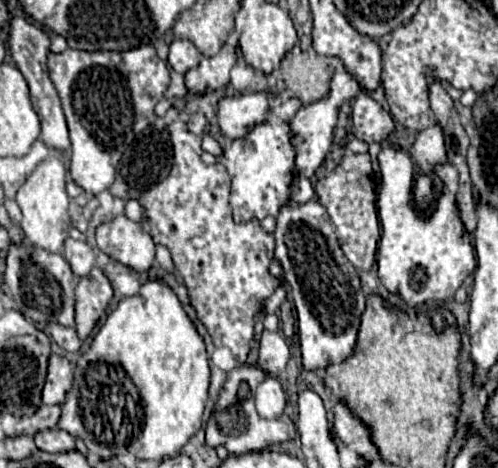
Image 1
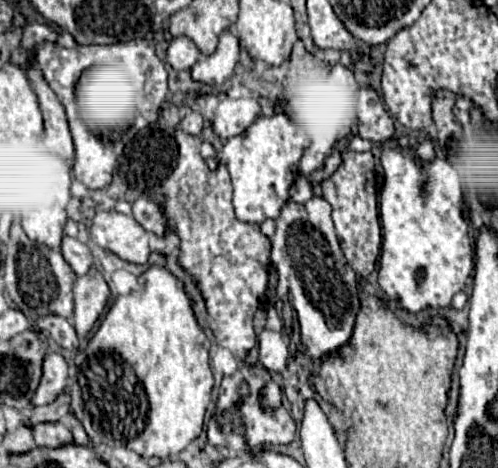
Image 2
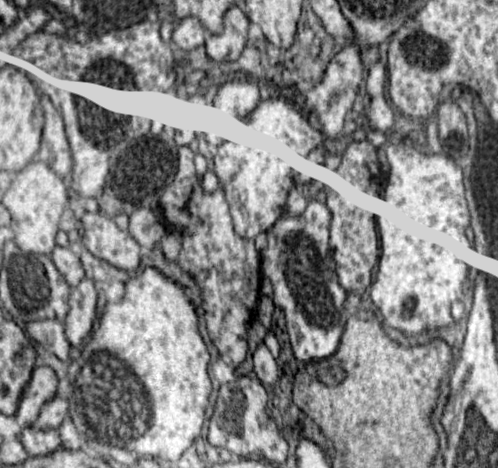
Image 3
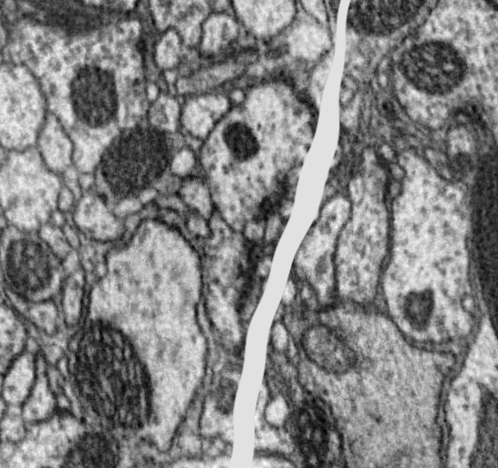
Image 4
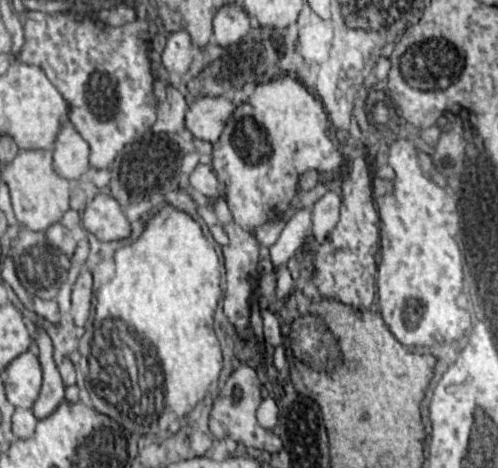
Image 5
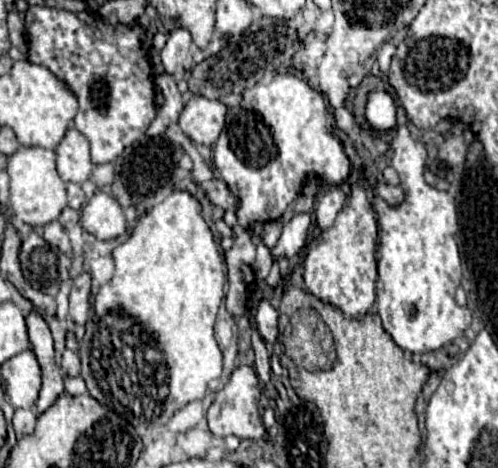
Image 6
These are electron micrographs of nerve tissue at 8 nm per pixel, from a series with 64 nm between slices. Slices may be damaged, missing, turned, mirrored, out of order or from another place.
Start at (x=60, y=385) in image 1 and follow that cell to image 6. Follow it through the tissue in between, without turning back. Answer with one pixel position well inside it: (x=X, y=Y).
(x=22, y=377)

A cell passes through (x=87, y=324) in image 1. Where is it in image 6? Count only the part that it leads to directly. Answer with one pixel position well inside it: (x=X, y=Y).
(x=80, y=293)

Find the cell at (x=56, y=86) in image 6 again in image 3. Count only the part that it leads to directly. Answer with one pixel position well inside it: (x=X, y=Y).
(x=11, y=126)

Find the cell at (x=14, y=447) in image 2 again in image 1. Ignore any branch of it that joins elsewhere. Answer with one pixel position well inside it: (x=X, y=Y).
(x=18, y=449)

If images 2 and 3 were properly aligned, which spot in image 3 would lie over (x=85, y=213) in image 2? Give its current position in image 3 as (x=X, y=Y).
(x=78, y=227)

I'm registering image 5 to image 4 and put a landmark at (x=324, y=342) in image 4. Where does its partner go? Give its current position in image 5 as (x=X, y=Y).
(x=319, y=341)

